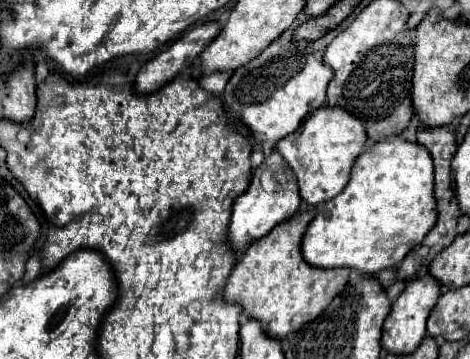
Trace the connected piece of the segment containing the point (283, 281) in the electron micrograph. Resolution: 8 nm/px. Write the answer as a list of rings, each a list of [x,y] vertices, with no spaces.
[[[315,208],[303,214],[295,214],[285,224],[279,224],[277,228],[273,228],[273,232],[253,242],[231,270],[223,292],[225,302],[239,304],[247,318],[257,320],[263,332],[275,340],[283,340],[307,322],[315,320],[345,288],[349,278],[347,268],[321,272],[321,268],[309,268],[309,264],[303,264],[301,236],[305,234],[307,222],[313,216]]]

